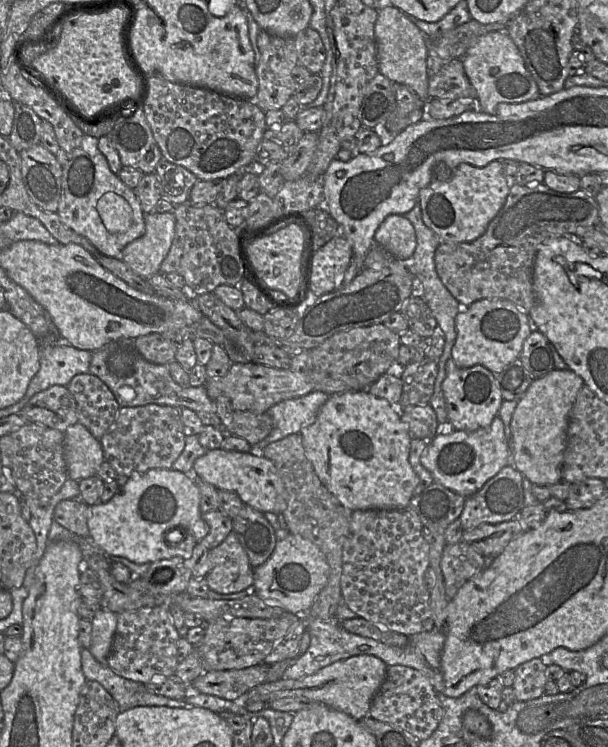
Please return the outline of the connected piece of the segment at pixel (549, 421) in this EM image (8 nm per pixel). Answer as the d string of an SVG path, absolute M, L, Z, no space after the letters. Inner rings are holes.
M554 369L536 378L518 400L511 420L512 464L533 485L551 486L562 481L570 414L583 379L570 369Z

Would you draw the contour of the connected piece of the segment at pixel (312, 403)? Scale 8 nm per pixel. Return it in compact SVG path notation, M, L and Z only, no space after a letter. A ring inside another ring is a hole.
M312 392L299 398L282 401L271 407L266 413L273 419L273 430L264 440L253 445L249 453L262 456L263 450L269 444L288 435L301 433L302 429L316 421L319 410L329 397L330 395L324 392Z

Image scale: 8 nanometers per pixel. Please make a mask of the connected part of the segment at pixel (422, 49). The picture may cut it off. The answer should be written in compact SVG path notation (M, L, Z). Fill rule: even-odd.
M394 6L383 7L379 9L375 23L375 40L379 73L381 73L383 76L385 76L395 84L407 86L408 88L413 90L423 101L437 99L430 98L428 95L427 41L429 40L429 38L424 35L424 33L407 18L405 13Z

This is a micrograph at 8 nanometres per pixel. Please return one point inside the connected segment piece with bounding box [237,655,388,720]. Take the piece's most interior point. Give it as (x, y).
(349, 685)

